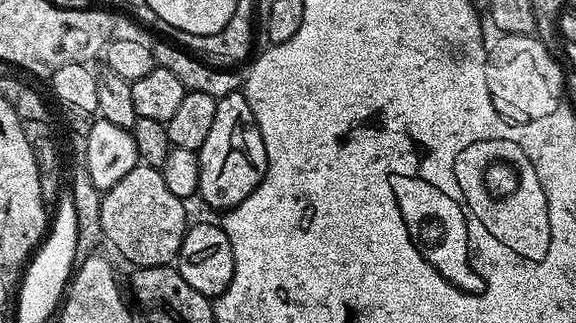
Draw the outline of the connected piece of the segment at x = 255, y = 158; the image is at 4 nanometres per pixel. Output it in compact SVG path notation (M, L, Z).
M234 91L228 96L216 100L214 122L206 141L202 141L200 150L200 190L199 198L204 198L212 207L217 207L220 213L230 207L236 207L264 179L268 171L266 145L262 141L262 133L256 124L254 113L240 91Z

